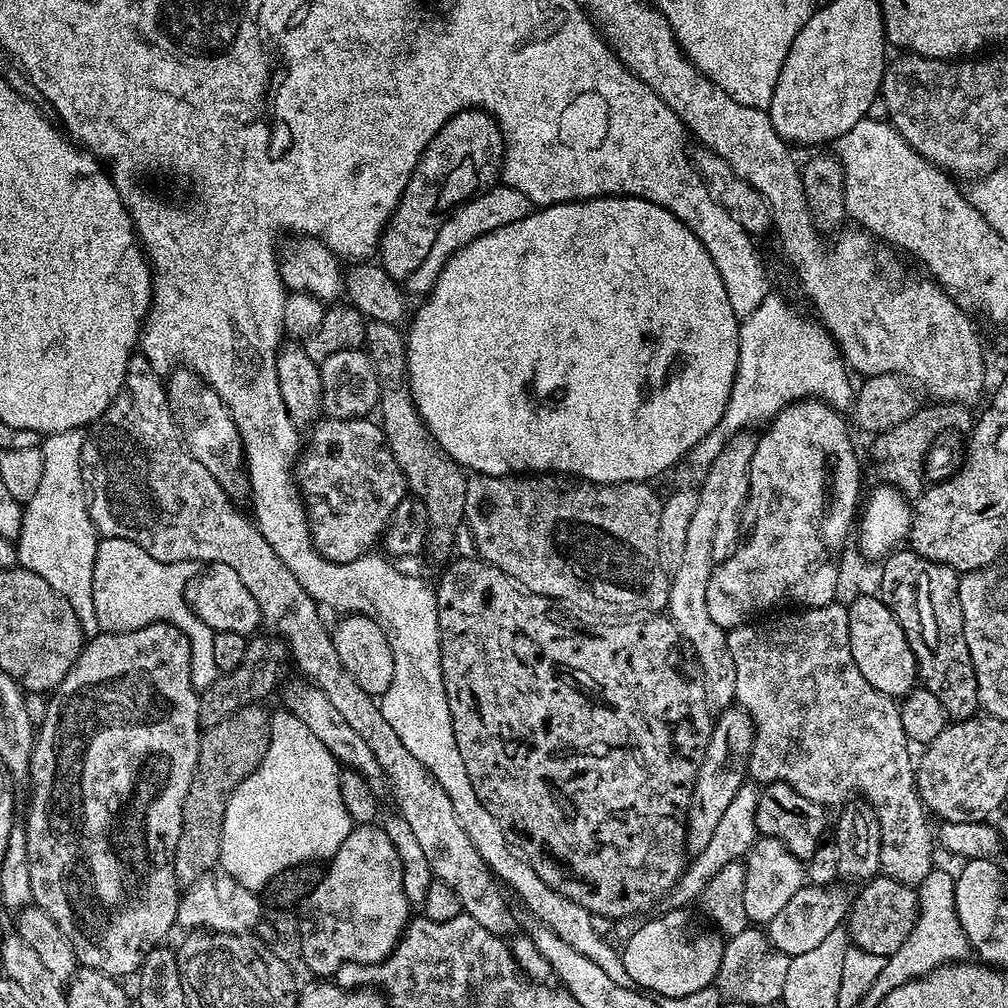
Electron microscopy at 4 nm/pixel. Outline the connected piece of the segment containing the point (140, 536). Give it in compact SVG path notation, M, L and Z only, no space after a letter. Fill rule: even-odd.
M134 354L128 359L124 387L116 395L114 402L110 402L108 409L83 433L80 442L80 479L86 489L88 513L101 537L126 538L126 542L142 546L142 550L146 550L150 558L158 558L158 562L194 560L205 565L225 564L236 571L238 578L242 578L242 586L246 586L254 602L258 602L263 627L288 645L291 659L300 667L299 675L308 683L318 686L322 694L330 698L342 718L346 718L348 725L362 737L366 746L370 746L374 758L378 758L378 766L382 766L387 787L390 792L392 788L392 796L400 807L397 808L398 814L406 818L406 822L410 822L410 830L422 845L433 877L446 882L446 886L450 886L450 890L458 894L463 915L474 918L478 926L486 926L486 930L496 936L508 938L516 928L516 916L508 905L509 897L484 864L482 854L478 854L478 850L474 848L474 842L470 842L470 834L462 830L462 822L458 822L458 814L454 814L450 798L446 798L446 792L442 790L442 786L438 786L430 770L426 770L426 766L418 762L418 758L414 758L414 754L410 754L406 746L402 746L402 738L398 738L398 734L394 734L391 729L390 722L382 718L377 697L366 694L366 690L362 690L362 686L354 682L354 674L350 674L350 670L342 666L342 658L338 658L338 650L334 650L329 625L324 625L324 620L320 617L321 609L316 601L310 598L310 594L306 594L306 590L302 590L302 586L298 586L298 578L294 578L294 574L286 570L286 562L282 562L282 558L278 558L278 554L270 550L270 542L262 538L255 523L236 509L239 507L232 497L225 494L224 487L212 477L210 470L206 470L206 466L202 466L198 458L188 453L168 405L165 381L142 354Z

